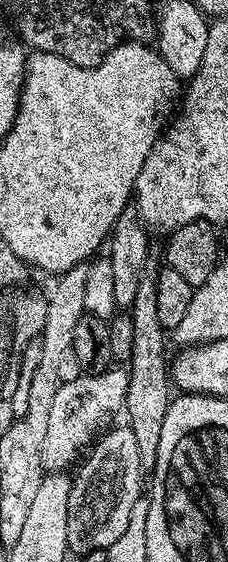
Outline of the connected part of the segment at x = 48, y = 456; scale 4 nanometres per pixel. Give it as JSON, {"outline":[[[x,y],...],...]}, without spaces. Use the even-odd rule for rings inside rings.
{"outline":[[[110,368],[100,374],[82,373],[77,380],[69,380],[57,388],[57,396],[53,396],[53,405],[49,408],[49,432],[45,432],[42,452],[44,471],[66,471],[67,465],[75,457],[80,457],[79,449],[83,445],[86,447],[100,433],[99,425],[110,414],[115,414],[118,410],[120,413],[124,409],[128,377],[126,369]]]}

